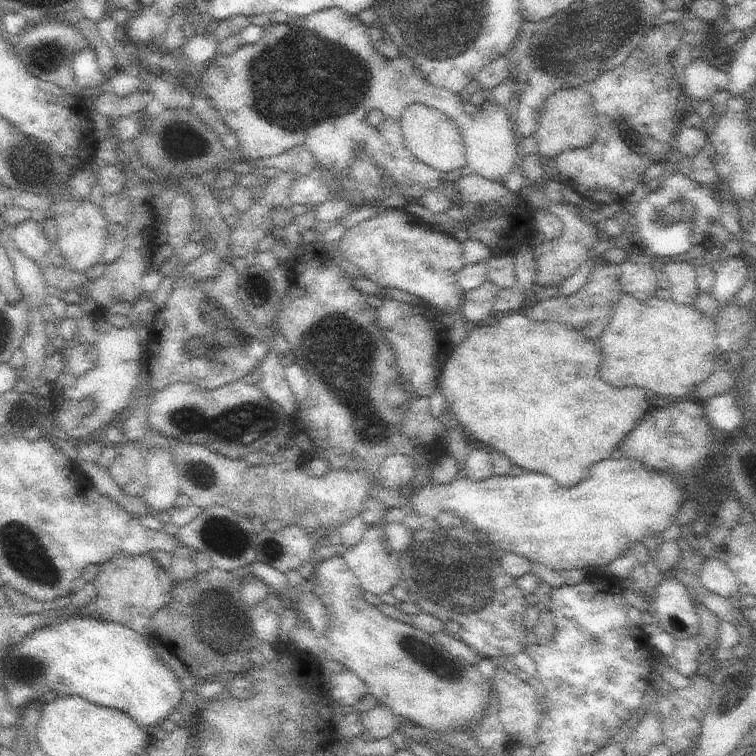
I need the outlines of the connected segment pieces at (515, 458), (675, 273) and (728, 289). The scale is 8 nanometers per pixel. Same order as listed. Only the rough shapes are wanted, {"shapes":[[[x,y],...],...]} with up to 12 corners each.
{"shapes":[[[525,312],[469,326],[445,410],[575,486],[651,408],[599,346]],[[667,262],[661,270],[671,300],[695,306],[697,262]],[[751,258],[723,260],[711,288],[723,308],[749,278]]]}

